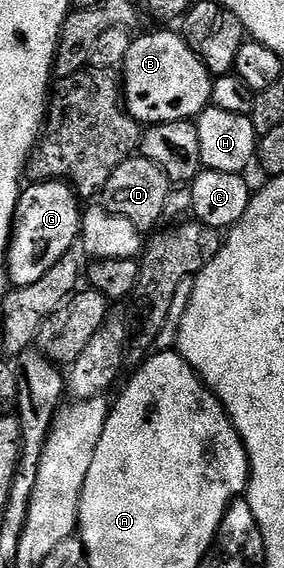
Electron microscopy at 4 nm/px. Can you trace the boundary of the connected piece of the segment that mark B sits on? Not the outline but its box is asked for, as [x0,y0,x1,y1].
[122,32,213,127]

